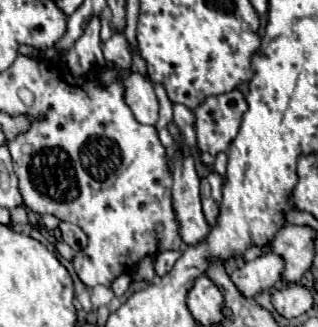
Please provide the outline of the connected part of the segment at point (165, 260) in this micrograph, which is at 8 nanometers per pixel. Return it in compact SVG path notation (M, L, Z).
M161 251L157 255L157 261L155 261L155 273L157 275L165 275L169 273L169 269L175 265L175 261L181 257L183 251Z

